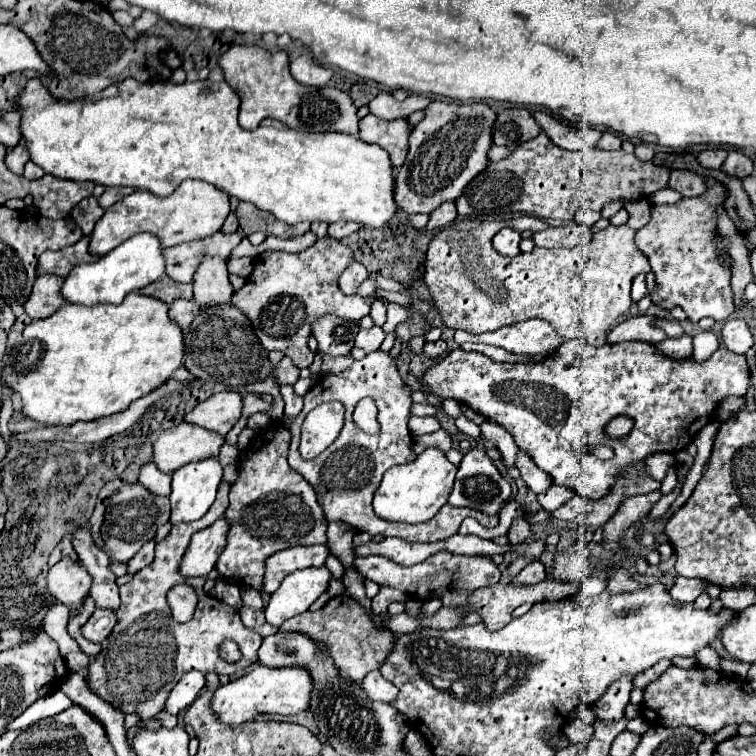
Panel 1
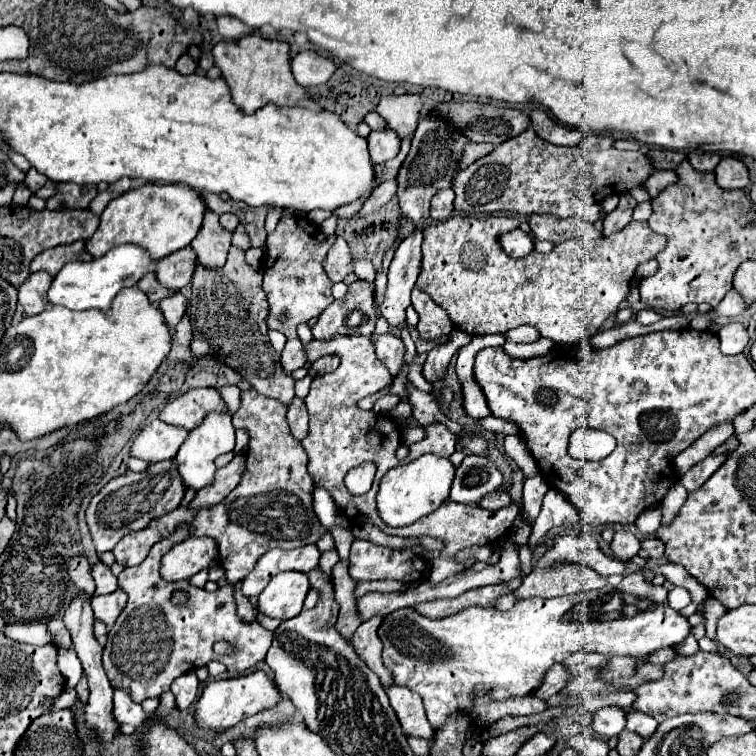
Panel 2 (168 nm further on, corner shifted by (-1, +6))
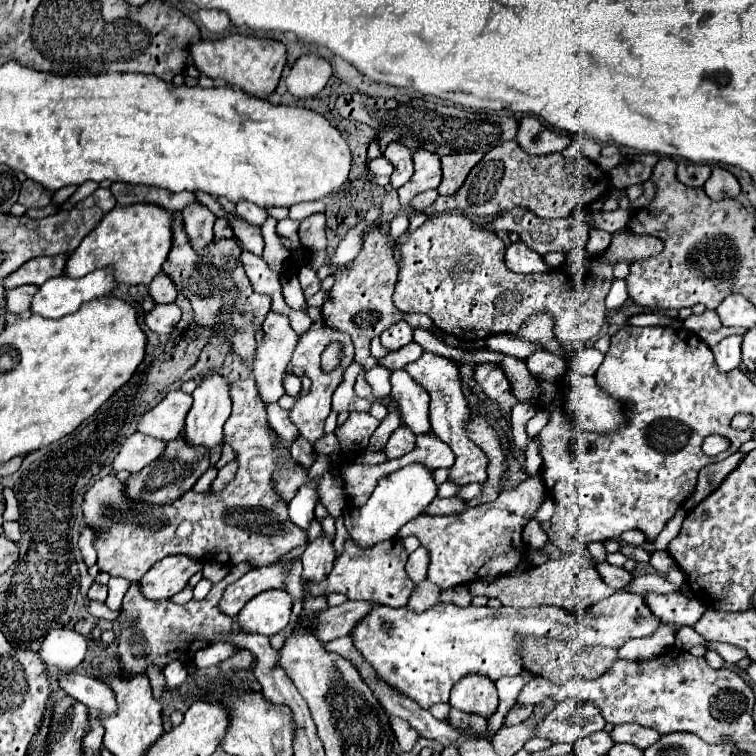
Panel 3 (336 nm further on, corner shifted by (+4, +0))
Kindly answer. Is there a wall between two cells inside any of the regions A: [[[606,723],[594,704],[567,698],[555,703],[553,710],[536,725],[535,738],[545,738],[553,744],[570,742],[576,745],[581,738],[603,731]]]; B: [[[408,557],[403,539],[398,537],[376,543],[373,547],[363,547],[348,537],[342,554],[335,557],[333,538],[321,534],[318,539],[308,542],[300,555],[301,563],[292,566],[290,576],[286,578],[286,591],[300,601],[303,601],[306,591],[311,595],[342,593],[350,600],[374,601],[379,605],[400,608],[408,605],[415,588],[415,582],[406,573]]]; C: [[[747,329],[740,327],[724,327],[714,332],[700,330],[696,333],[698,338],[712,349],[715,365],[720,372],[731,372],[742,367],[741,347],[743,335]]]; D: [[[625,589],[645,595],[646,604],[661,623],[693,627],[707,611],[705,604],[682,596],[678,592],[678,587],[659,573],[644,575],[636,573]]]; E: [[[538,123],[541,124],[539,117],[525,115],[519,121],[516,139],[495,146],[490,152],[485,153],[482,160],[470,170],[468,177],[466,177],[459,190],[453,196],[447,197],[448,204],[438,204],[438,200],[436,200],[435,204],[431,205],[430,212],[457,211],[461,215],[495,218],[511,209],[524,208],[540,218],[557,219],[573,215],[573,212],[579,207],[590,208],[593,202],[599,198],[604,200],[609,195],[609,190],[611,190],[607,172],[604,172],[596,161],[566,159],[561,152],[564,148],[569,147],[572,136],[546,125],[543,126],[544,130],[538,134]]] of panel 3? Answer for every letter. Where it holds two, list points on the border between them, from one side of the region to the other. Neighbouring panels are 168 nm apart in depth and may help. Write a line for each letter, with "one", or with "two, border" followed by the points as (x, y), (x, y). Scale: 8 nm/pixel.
A: one
B: two, border (336, 557), (330, 571), (318, 583), (307, 584), (301, 580), (301, 562)
C: two, border (742, 337), (738, 334), (729, 334), (710, 347)
D: two, border (677, 591), (670, 591), (668, 593), (646, 592), (644, 594)
E: two, border (516, 139), (531, 154), (560, 153)

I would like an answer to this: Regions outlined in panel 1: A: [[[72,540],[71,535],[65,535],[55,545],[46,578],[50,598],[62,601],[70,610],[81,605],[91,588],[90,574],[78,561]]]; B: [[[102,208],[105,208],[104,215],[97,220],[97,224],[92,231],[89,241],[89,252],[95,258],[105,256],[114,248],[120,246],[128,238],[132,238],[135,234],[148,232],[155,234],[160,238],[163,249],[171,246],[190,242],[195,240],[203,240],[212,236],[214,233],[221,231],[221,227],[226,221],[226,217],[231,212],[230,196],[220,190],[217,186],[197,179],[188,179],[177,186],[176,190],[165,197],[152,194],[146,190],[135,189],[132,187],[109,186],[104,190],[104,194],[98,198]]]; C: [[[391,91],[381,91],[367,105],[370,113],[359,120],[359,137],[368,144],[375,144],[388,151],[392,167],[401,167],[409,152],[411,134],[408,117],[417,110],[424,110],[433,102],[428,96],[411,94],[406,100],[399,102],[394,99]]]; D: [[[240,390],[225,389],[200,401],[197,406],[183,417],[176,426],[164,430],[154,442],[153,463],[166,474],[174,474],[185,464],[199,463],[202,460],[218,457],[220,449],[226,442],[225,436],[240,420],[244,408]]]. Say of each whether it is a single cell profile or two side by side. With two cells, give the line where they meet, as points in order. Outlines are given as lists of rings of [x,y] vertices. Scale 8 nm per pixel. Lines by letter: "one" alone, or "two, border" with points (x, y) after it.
A: two, border (77, 561), (64, 555), (51, 566)
B: two, border (135, 191), (124, 195), (105, 209)
C: two, border (370, 113), (383, 119), (407, 117)
D: two, border (183, 421), (196, 423), (202, 427), (218, 431), (224, 436)

